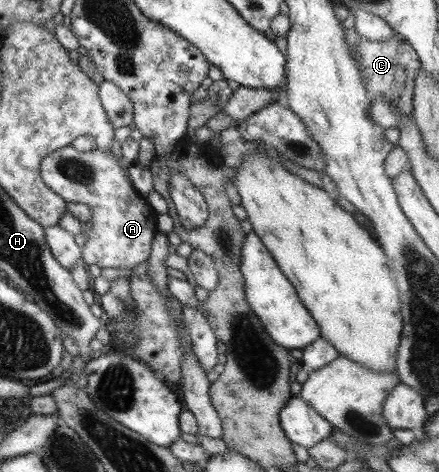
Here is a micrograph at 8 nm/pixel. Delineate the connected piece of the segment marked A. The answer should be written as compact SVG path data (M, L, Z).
M71 145L46 154L39 163L44 184L66 203L84 203L90 206L93 216L92 230L85 233L83 262L106 267L133 269L150 257L156 231L156 215L147 197L140 194L124 174L110 149L90 152L76 151Z

